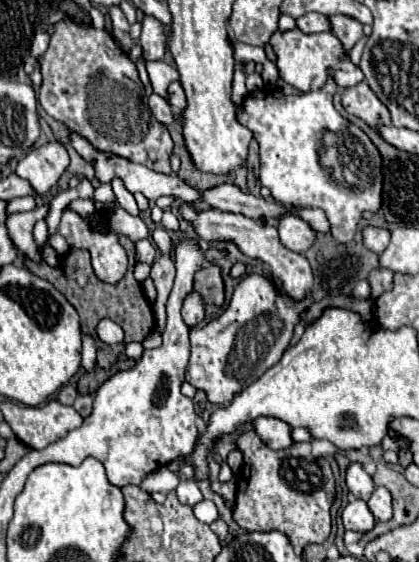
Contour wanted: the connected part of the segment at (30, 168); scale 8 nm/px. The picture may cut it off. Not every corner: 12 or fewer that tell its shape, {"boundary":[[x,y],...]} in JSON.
{"boundary":[[61,143],[31,149],[17,165],[35,195],[47,193],[69,165]]}

